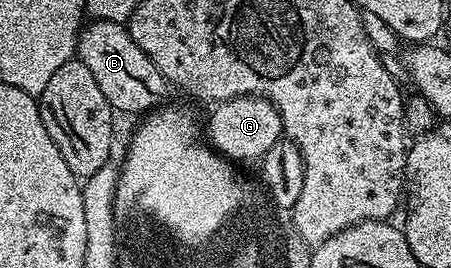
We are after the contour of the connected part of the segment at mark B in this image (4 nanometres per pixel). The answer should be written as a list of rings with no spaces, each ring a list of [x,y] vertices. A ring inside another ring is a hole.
[[[91,20],[79,32],[76,57],[84,63],[84,67],[88,67],[88,71],[92,71],[93,77],[96,78],[96,87],[104,91],[104,99],[108,99],[110,108],[119,114],[145,115],[167,100],[166,78],[152,63],[152,59],[148,59],[148,55],[144,55],[144,51],[136,47],[125,24],[117,21]]]

